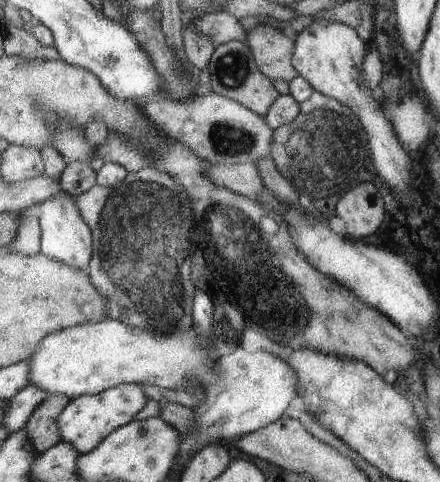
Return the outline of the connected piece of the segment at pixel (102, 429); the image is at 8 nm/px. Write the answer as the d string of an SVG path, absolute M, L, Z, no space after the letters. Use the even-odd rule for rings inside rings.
M123 384L97 395L82 395L74 398L71 405L60 416L60 430L64 441L76 444L82 454L99 448L115 430L134 422L134 417L148 405L150 397L138 384Z

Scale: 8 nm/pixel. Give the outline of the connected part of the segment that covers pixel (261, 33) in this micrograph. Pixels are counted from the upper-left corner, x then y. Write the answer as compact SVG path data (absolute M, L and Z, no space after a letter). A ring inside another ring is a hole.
M258 24L250 32L247 32L245 42L254 52L255 61L258 63L259 69L268 78L271 78L273 81L278 79L284 80L287 83L296 78L297 70L292 64L295 44L288 36L284 35L283 31L272 27L270 24Z

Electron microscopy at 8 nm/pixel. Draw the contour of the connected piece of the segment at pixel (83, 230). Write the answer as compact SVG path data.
M67 191L48 198L44 202L41 213L41 228L43 230L42 250L46 256L52 257L58 262L64 262L76 270L91 272L91 262L94 254L94 232L90 224L86 222L76 197Z

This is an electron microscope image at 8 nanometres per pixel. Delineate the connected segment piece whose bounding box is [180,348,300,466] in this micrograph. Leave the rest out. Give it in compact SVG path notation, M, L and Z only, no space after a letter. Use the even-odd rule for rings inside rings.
M238 348L234 354L220 359L216 372L218 382L210 382L205 386L208 400L196 410L198 430L194 434L182 433L184 444L180 466L191 460L190 456L196 450L204 449L213 442L225 441L230 446L235 446L238 438L246 437L247 434L278 421L296 396L296 378L300 388L300 378L295 368L284 362L284 358L280 358L278 354L265 349L246 352L244 348Z

